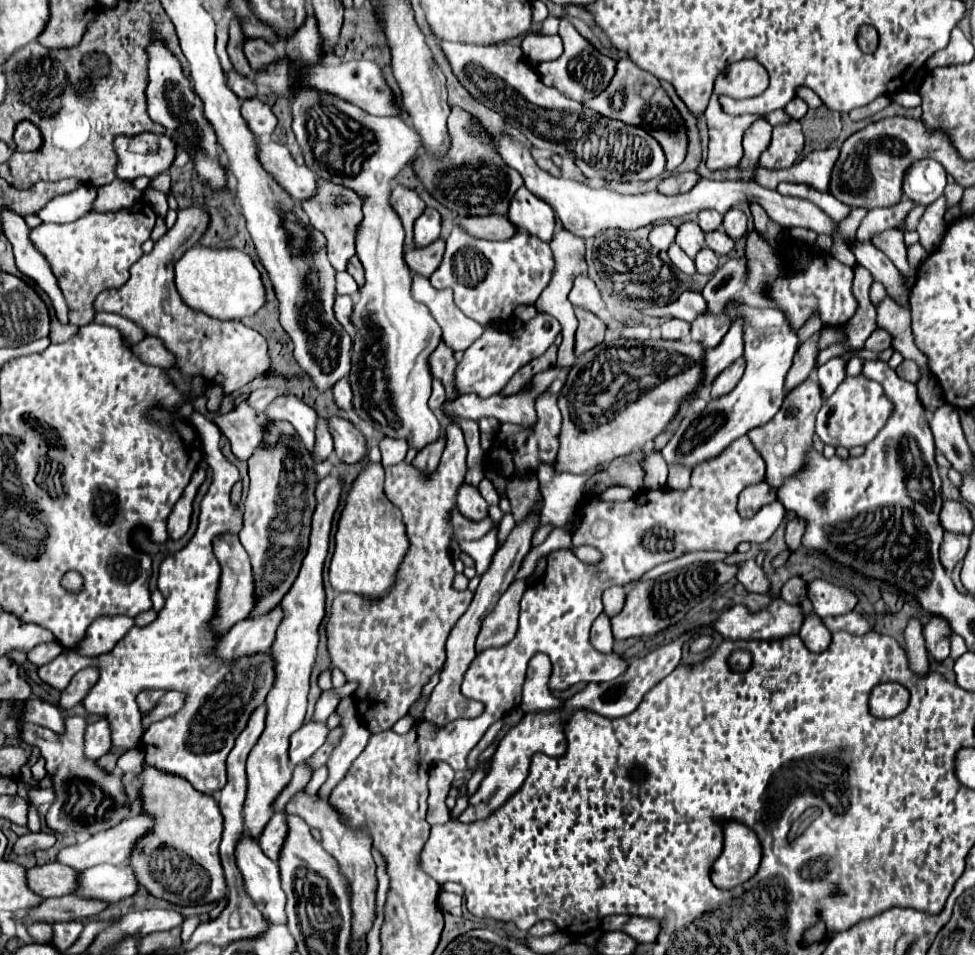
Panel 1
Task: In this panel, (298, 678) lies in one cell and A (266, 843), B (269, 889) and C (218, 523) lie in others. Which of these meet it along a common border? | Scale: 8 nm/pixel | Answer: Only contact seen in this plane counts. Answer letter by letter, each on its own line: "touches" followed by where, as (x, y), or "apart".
A: touches (265, 826)
B: touches (250, 835)
C: touches (273, 673)

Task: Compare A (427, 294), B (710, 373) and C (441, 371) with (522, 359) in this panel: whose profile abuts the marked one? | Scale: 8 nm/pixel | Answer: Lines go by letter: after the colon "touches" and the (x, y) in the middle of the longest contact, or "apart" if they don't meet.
A: touches (476, 339)
B: apart
C: touches (453, 381)

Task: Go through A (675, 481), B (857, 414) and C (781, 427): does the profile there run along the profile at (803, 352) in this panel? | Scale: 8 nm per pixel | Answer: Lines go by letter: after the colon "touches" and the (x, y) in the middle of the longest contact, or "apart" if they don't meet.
A: apart
B: apart
C: touches (799, 384)

